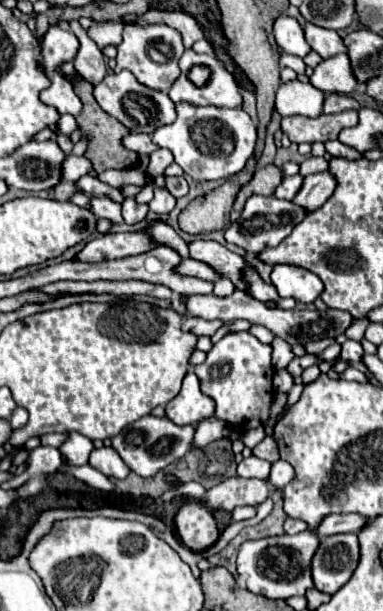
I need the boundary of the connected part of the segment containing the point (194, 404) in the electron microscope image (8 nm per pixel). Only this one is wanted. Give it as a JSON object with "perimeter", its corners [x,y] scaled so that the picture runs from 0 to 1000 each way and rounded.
{"perimeter":[[[491,609],[475,622],[475,635],[460,651],[433,661],[433,684],[465,697],[517,694],[559,678],[559,655],[522,642],[522,625],[507,609]]]}

